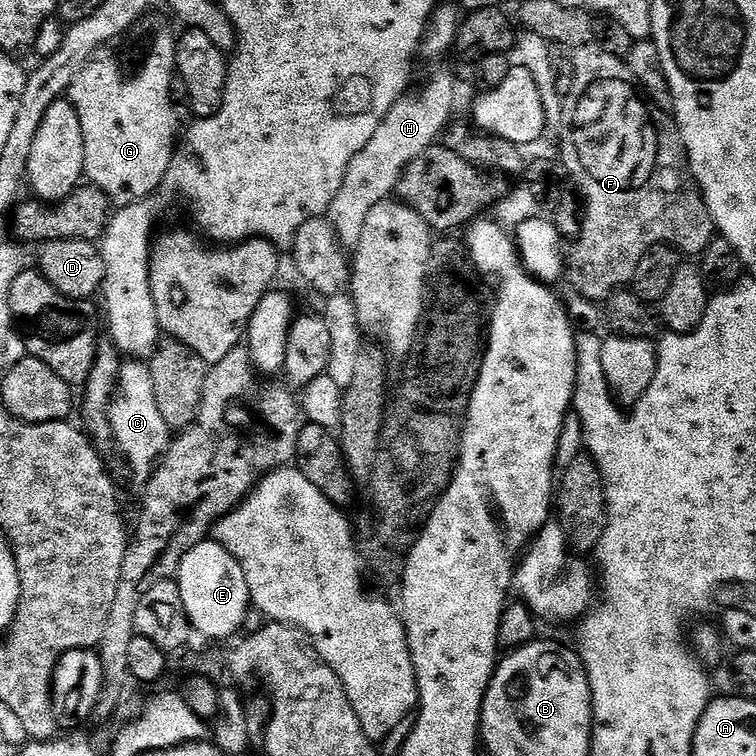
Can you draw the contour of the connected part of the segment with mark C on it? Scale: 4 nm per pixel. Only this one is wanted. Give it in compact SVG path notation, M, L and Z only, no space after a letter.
M136 358L121 363L120 379L114 389L112 402L108 405L106 424L110 432L112 428L116 448L124 455L129 470L141 478L151 476L170 443L170 429L154 400L154 385L147 363Z

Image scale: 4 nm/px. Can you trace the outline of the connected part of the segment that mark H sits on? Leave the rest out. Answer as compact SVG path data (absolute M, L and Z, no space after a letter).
M436 72L424 84L424 89L417 96L405 95L382 118L378 130L374 130L374 138L354 154L346 176L342 178L342 190L330 202L326 219L344 246L354 246L362 234L362 226L366 226L366 214L374 210L395 193L400 174L418 154L433 147L436 140L441 139L453 119L452 107L456 104L456 84L448 72Z

